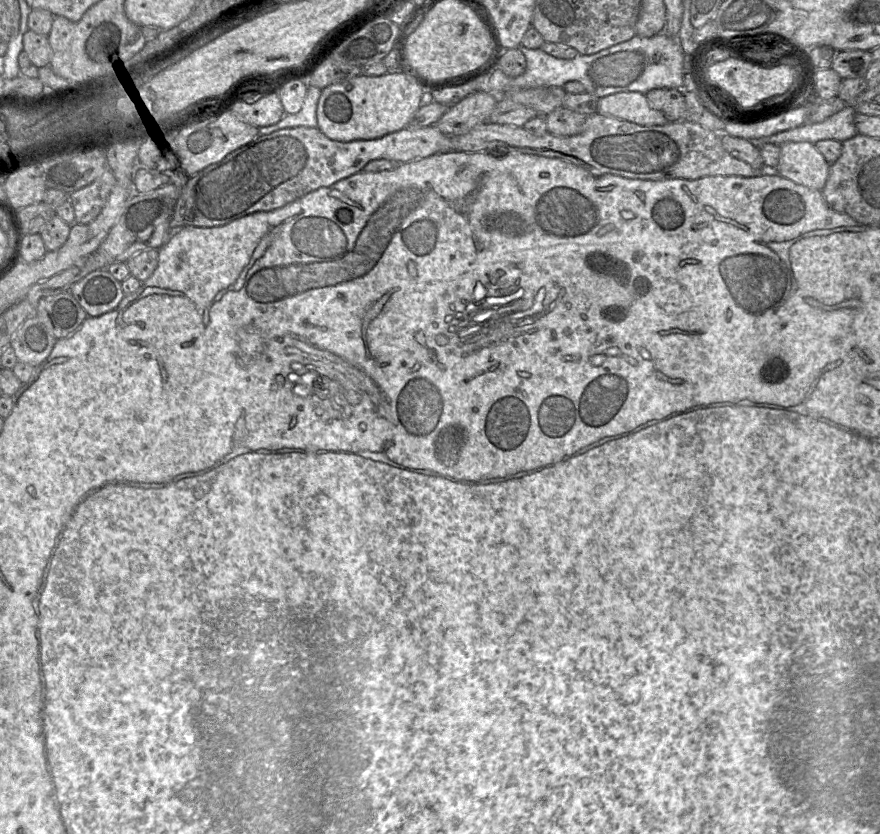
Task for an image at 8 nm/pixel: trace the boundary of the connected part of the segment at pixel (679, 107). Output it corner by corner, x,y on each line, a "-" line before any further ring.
657,88
645,94
650,106
664,114
668,122
689,120
682,89

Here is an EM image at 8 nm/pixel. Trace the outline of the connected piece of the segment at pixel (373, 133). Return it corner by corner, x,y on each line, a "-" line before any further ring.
387,72
380,76
358,75
331,84
321,91
317,104
317,128
329,139
349,142
371,140
408,127
421,107
424,90
409,76

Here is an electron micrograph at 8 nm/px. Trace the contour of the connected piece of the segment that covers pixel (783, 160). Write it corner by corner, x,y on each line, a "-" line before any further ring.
786,142
780,145
776,172
795,183
821,191
830,164
811,142

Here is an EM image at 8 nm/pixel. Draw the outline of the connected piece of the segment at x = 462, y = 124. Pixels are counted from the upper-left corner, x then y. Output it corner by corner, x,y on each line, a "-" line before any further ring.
477,90
449,106
435,126
448,136
466,134
477,125
490,123
489,116
497,103
498,99
488,92

